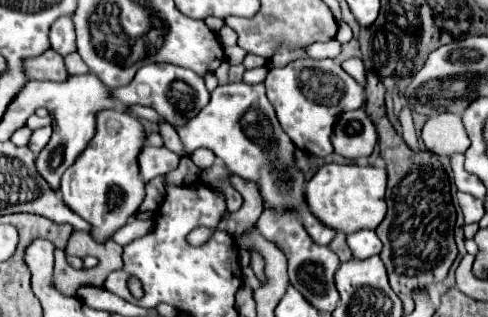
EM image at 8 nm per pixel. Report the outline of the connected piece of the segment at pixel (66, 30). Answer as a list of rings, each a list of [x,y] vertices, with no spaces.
[[[60,17],[52,29],[50,29],[50,45],[56,53],[60,53],[62,57],[76,51],[76,43],[74,43],[74,25],[70,17]]]

